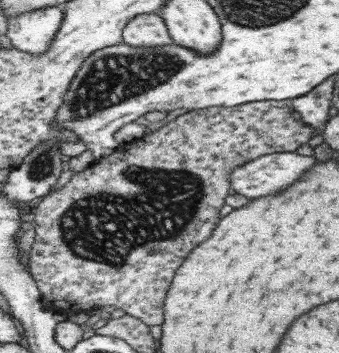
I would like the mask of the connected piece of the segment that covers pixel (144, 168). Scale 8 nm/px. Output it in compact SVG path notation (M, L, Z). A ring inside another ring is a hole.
M258 101L250 104L243 104L234 108L206 108L186 112L178 116L174 121L164 124L163 127L153 133L143 136L127 145L121 145L112 155L103 157L92 166L79 174L74 174L70 181L54 192L50 192L46 198L39 201L35 212L35 241L30 251L30 259L27 261L28 268L37 281L43 295L43 301L47 308L55 311L66 309L66 311L92 312L104 305L113 305L128 315L141 319L146 325L160 325L165 322L165 301L172 288L173 279L181 265L188 259L192 249L196 249L200 243L209 239L217 228L220 220L220 209L224 207L225 201L232 194L232 173L241 165L249 161L257 160L259 157L271 153L294 152L300 145L306 145L314 137L314 129L304 120L294 119L293 108L289 101ZM110 193L114 195L114 215L112 215L112 203Z

